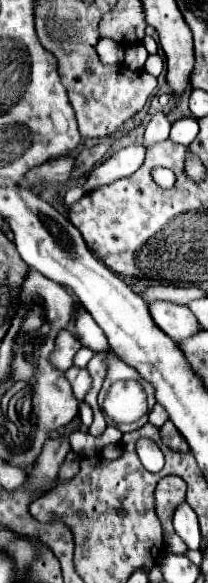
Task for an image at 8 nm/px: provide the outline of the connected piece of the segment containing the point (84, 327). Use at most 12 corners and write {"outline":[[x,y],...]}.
{"outline":[[86,311],[76,313],[76,335],[94,353],[106,351],[106,335]]}

